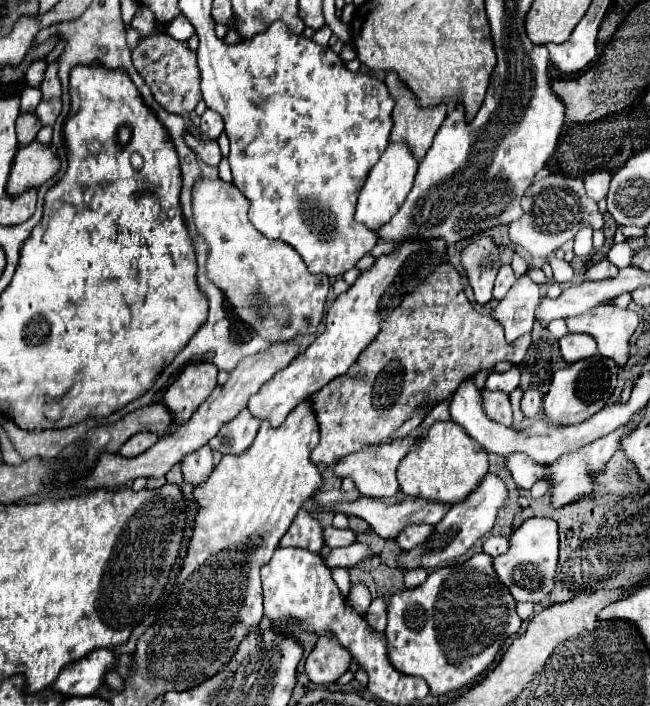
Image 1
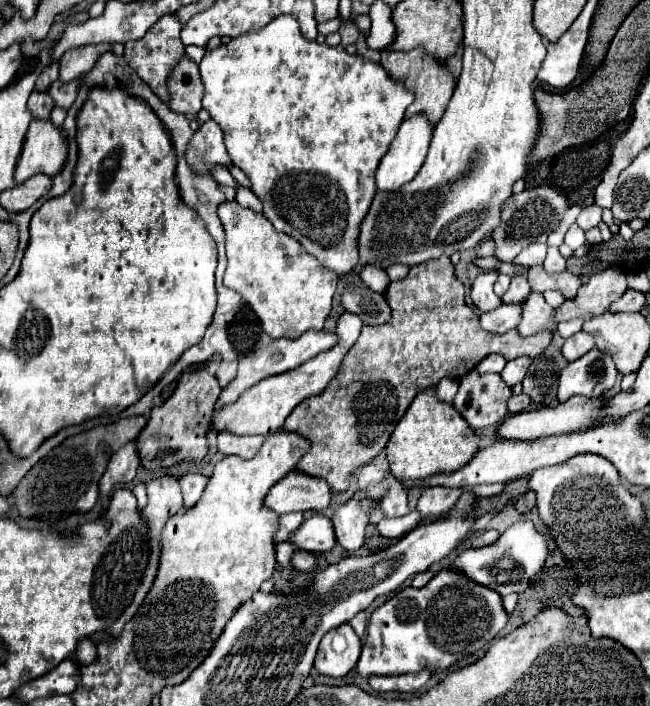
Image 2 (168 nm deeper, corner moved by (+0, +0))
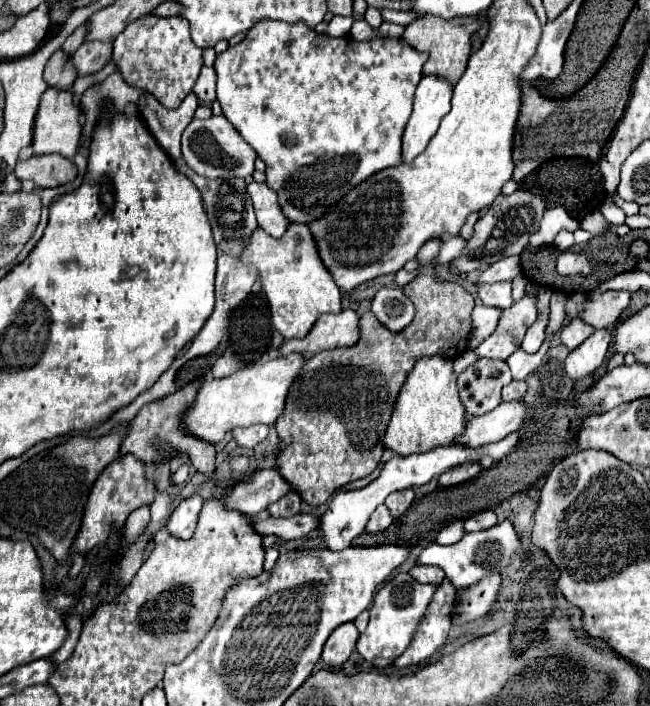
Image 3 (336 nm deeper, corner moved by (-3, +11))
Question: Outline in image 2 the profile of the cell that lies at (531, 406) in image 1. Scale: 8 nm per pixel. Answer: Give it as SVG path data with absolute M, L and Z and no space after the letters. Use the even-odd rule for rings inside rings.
M524 393L512 395L512 397L510 397L510 403L508 403L508 411L510 411L510 413L520 413L520 411L526 409L526 405L528 405L528 399L526 399Z

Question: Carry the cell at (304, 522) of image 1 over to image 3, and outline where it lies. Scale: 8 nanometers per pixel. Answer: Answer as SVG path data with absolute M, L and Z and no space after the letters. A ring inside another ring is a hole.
M291 492L285 498L281 498L279 502L271 504L269 512L275 518L289 518L289 516L295 516L299 512L299 504L301 504L301 496L297 492Z

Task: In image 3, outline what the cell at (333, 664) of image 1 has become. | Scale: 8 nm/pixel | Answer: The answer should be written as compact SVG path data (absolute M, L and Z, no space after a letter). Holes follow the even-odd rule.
M345 622L337 626L323 646L323 654L321 654L323 662L327 666L345 664L357 646L357 640L359 640L359 630L353 622Z

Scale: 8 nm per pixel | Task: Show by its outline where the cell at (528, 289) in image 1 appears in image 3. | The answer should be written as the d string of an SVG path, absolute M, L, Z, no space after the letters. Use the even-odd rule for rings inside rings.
M477 304L473 310L473 336L469 336L469 348L473 350L481 340L491 336L501 318L501 308Z

